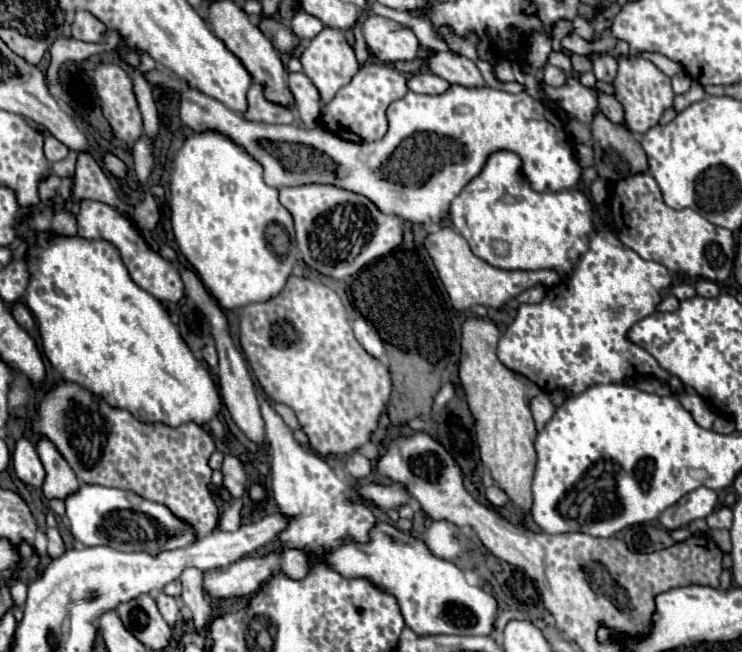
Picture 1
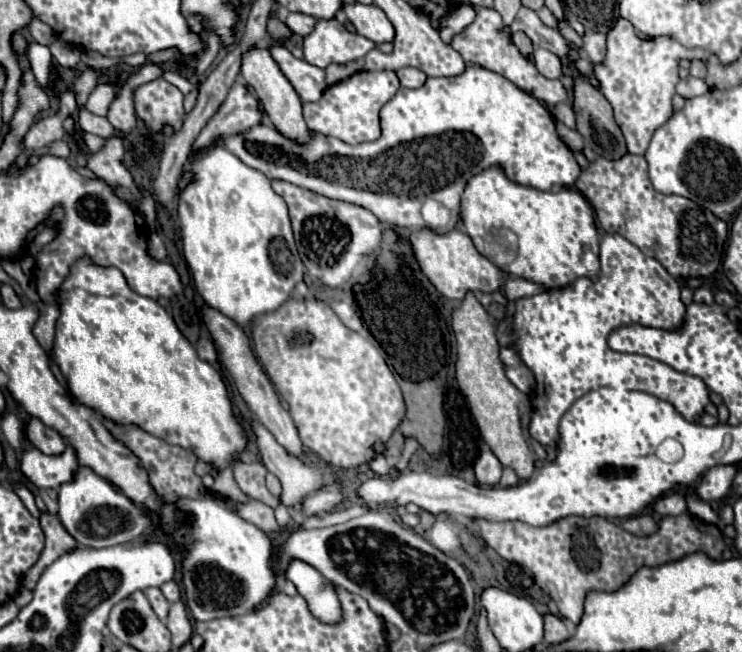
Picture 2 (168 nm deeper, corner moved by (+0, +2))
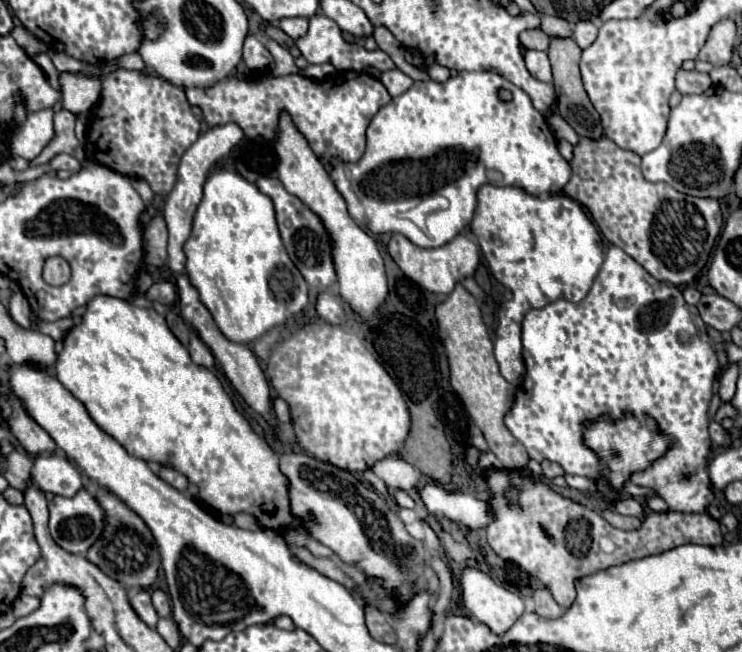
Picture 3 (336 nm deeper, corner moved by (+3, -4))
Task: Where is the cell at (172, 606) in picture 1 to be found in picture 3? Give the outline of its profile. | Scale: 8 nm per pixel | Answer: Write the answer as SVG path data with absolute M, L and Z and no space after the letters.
M139 591L139 593L131 595L129 603L131 603L133 611L139 615L139 619L143 623L147 623L151 629L155 629L155 625L159 621L159 615L157 615L157 611L155 611L155 607L151 603L151 595L147 591Z

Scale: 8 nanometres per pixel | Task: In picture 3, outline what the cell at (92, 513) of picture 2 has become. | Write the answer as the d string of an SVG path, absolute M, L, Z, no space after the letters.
M81 489L71 499L55 495L53 501L49 503L49 533L61 549L65 549L73 555L79 555L79 553L83 555L87 551L87 547L91 547L91 543L95 543L95 539L101 535L101 531L103 531L103 511L89 491Z

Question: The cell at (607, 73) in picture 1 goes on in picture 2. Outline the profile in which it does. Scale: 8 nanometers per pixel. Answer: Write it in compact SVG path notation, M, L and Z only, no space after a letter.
M588 31L584 35L584 51L586 51L586 57L594 65L600 65L604 61L604 57L606 57L606 35Z

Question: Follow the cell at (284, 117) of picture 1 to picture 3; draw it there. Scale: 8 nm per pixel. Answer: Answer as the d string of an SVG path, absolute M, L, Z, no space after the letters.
M225 123L225 125L213 127L205 135L201 135L191 145L191 149L187 149L185 155L181 157L177 183L175 183L173 191L167 195L165 207L163 207L163 217L165 217L165 223L167 223L167 231L169 231L169 249L167 249L169 251L169 261L167 263L169 263L169 269L173 273L183 273L183 269L185 269L183 245L191 235L191 221L193 221L193 215L195 215L195 207L199 205L199 201L203 197L203 183L205 183L209 171L215 169L217 167L215 163L225 159L231 153L231 149L241 143L241 139L243 139L243 131L239 129L239 125Z

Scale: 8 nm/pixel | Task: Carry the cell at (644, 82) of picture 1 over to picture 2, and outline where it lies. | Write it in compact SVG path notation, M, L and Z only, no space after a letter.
M618 19L614 29L608 33L606 61L602 65L594 65L594 73L604 97L614 109L616 123L626 137L630 153L644 155L652 133L670 119L680 59L706 59L706 53L700 49L684 49L670 37L642 41L634 35L634 27L626 19Z

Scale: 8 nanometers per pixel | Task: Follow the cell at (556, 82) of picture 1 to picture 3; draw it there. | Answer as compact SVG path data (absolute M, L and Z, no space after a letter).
M525 51L523 55L525 59L525 65L529 69L529 73L539 79L539 81L553 81L551 77L551 65L549 65L549 59L547 59L547 53L545 51Z

